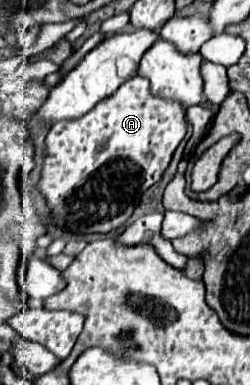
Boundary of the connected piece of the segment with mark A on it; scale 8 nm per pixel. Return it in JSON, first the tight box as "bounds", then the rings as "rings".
{"bounds":[37,75,185,235],"rings":[[[139,75],[125,81],[109,99],[97,103],[81,119],[55,123],[45,137],[41,179],[37,183],[53,215],[53,223],[71,235],[111,233],[119,229],[137,209],[141,195],[161,179],[185,131],[185,107],[177,101],[153,97],[149,93],[149,81]]]}

